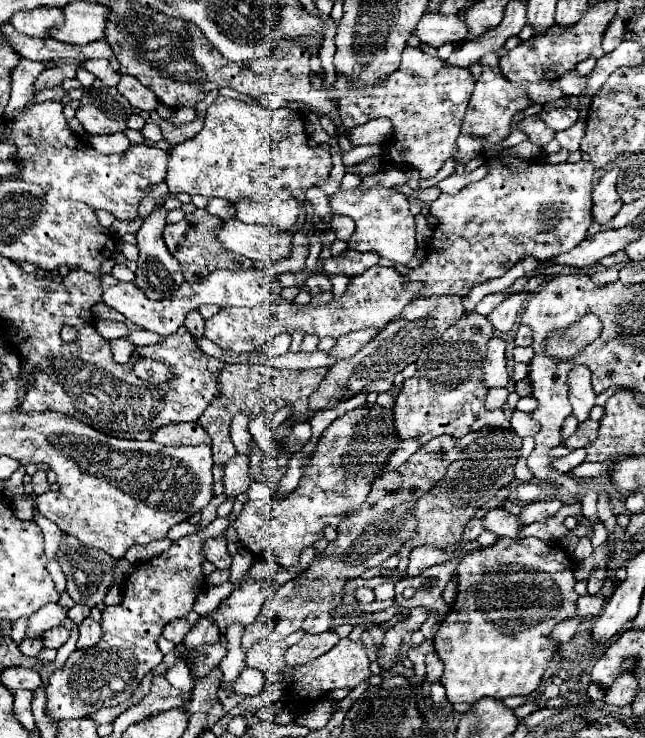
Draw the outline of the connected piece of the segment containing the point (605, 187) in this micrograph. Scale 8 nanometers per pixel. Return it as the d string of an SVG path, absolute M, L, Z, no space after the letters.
M614 166L612 170L608 170L602 176L598 186L594 186L592 200L594 200L594 218L596 218L596 222L608 222L612 216L618 214L618 210L622 206L620 194L616 190L618 174L620 174L620 166Z

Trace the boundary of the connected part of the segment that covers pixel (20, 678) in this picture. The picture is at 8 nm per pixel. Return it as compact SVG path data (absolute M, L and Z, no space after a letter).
M9 667L2 672L2 684L6 688L10 688L12 692L20 690L20 688L28 688L28 690L34 690L42 684L40 676L34 674L34 670L28 670L23 667Z

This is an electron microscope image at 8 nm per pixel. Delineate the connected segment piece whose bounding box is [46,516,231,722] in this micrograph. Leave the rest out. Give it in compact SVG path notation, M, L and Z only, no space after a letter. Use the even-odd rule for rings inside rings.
M217 516L198 534L184 536L172 542L172 546L160 556L136 564L134 572L126 576L122 602L102 610L100 642L86 650L74 650L64 666L48 678L46 714L52 722L64 718L88 718L100 708L130 700L142 678L164 658L156 646L162 628L168 622L186 616L204 588L204 576L200 572L200 564L204 562L204 556L200 554L204 540L224 536L230 526L231 521L226 517Z

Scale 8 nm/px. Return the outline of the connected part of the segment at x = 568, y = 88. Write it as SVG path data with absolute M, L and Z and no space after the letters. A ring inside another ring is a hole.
M574 70L564 74L558 82L560 82L560 88L562 88L564 96L580 96L580 94L584 94L586 80L582 76L578 76Z

